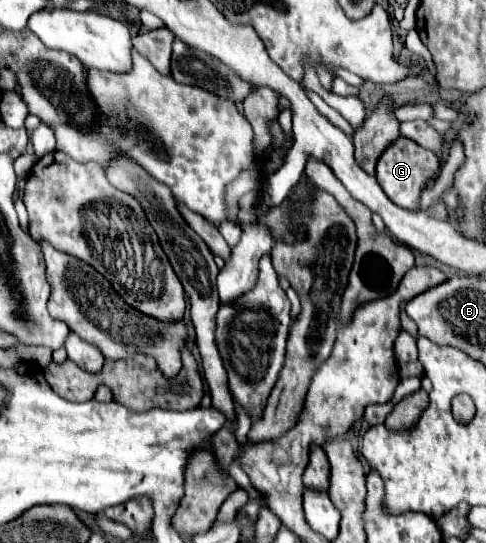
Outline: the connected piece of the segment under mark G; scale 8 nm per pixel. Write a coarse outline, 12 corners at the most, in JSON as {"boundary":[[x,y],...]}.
{"boundary":[[398,138],[378,160],[384,194],[418,210],[438,156]]}

